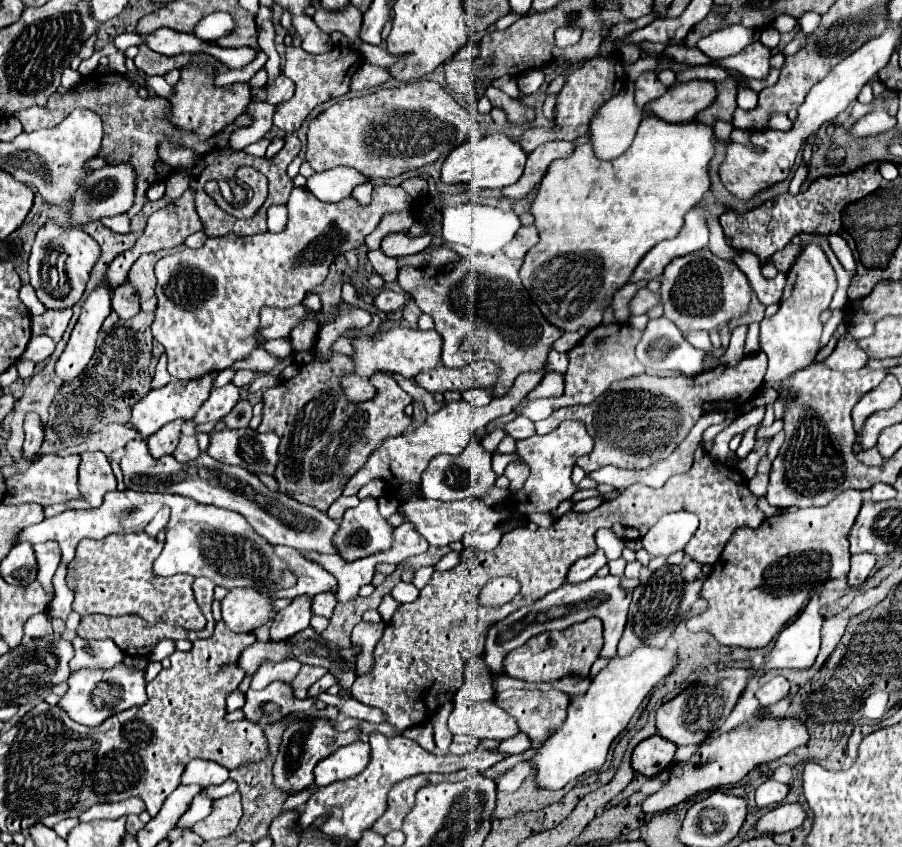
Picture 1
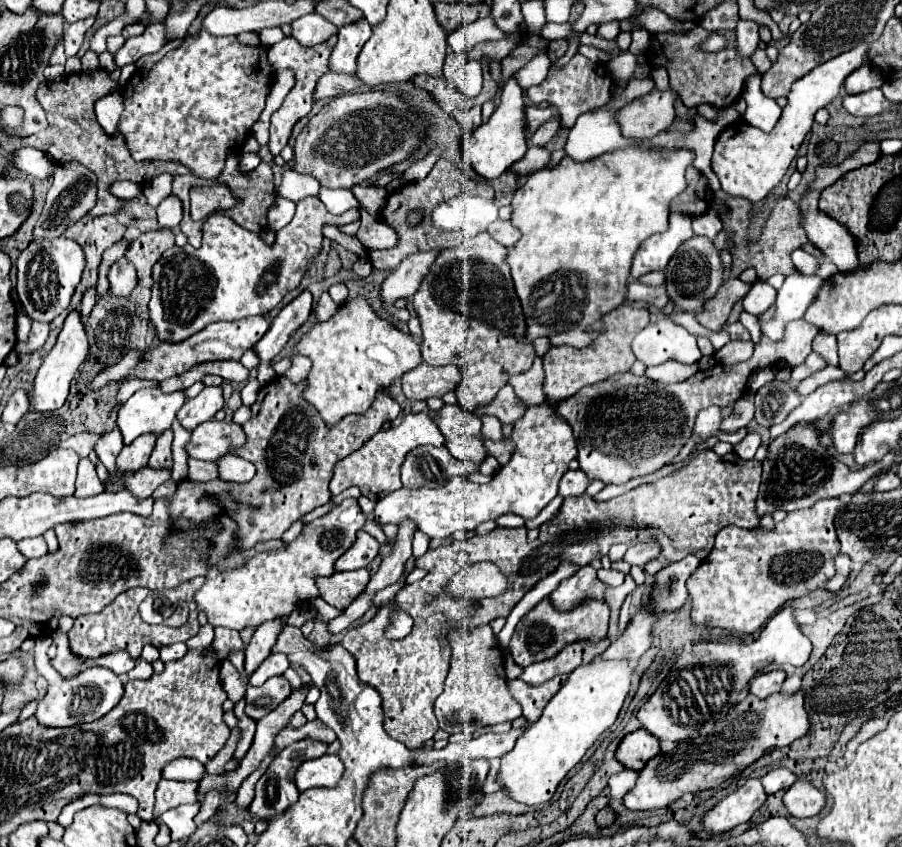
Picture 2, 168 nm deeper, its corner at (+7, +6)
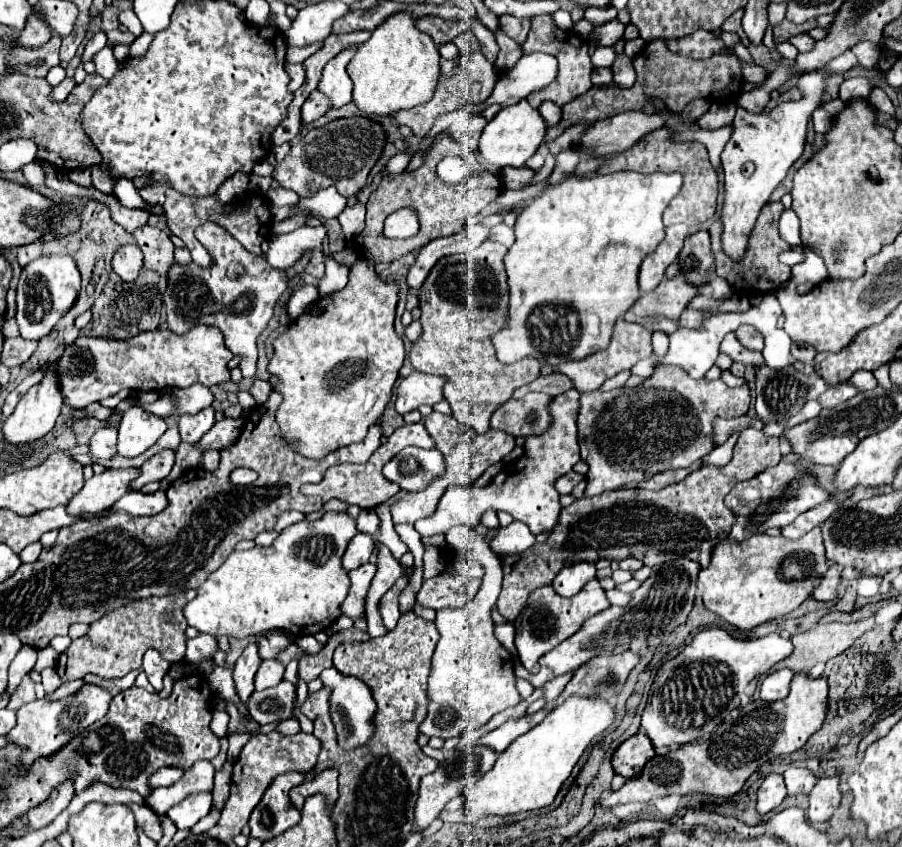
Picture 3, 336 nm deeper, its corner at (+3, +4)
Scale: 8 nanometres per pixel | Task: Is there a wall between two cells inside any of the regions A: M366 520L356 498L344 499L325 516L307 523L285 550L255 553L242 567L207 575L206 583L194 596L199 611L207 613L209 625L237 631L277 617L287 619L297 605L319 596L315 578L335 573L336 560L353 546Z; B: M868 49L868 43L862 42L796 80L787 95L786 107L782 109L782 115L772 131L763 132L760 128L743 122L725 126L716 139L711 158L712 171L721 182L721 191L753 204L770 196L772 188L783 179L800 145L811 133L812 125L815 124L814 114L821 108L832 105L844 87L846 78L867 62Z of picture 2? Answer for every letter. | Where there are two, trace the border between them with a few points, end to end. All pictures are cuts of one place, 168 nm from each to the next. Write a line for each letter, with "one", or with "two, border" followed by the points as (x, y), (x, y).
A: one
B: one

